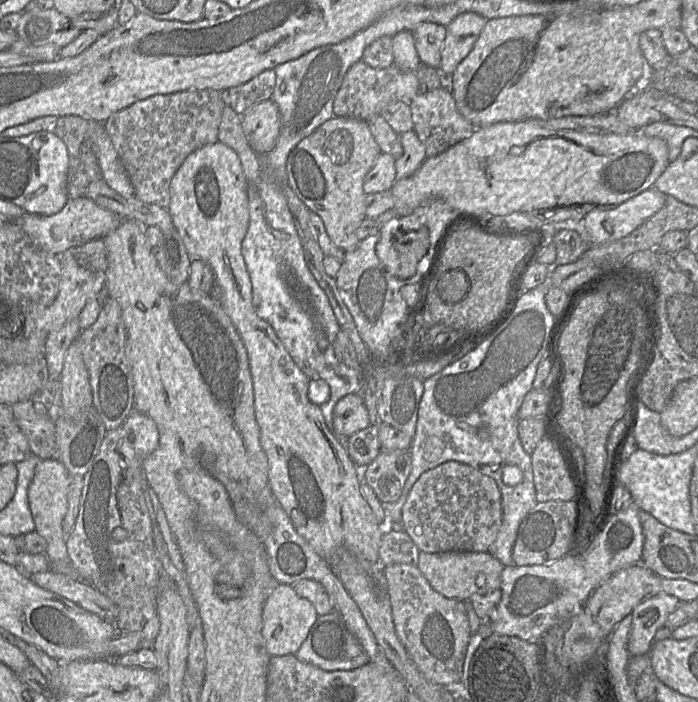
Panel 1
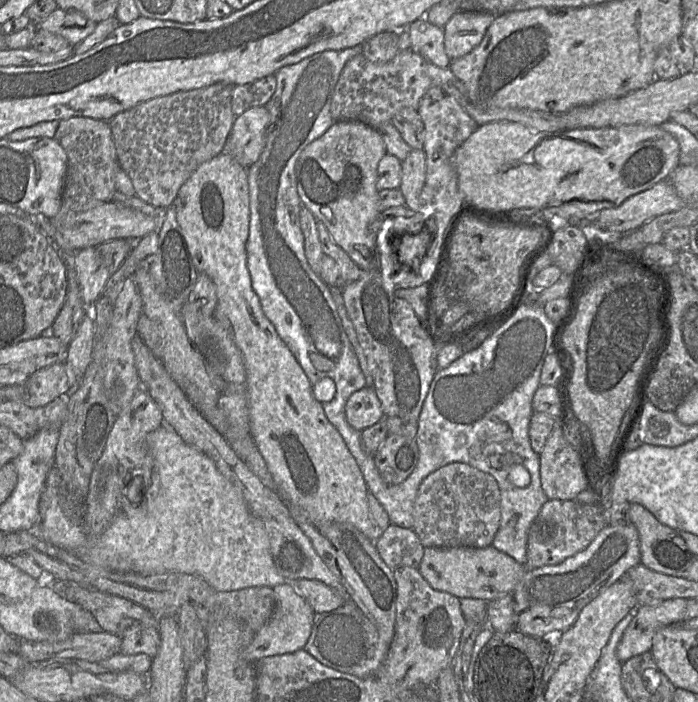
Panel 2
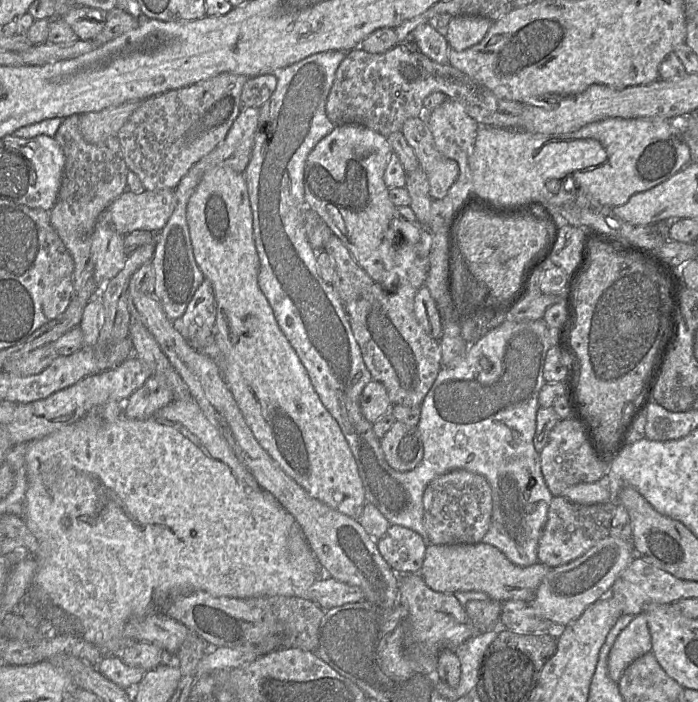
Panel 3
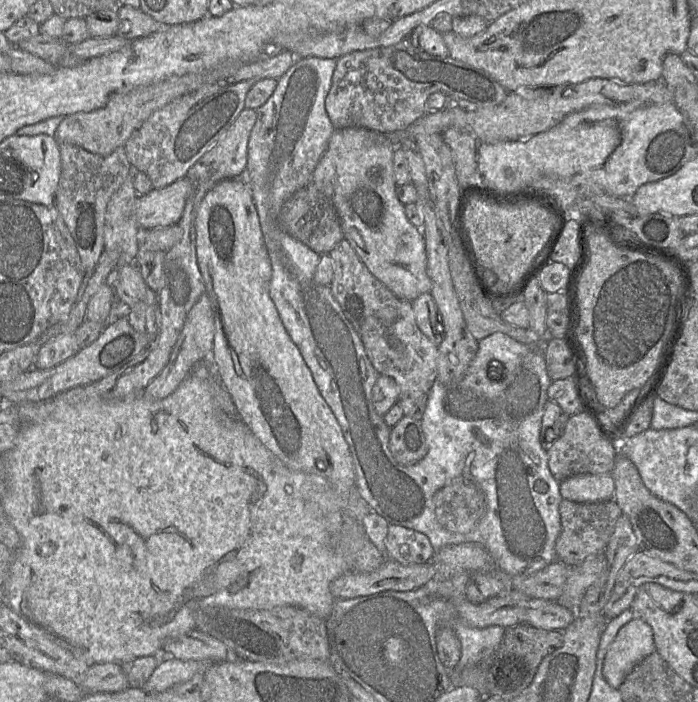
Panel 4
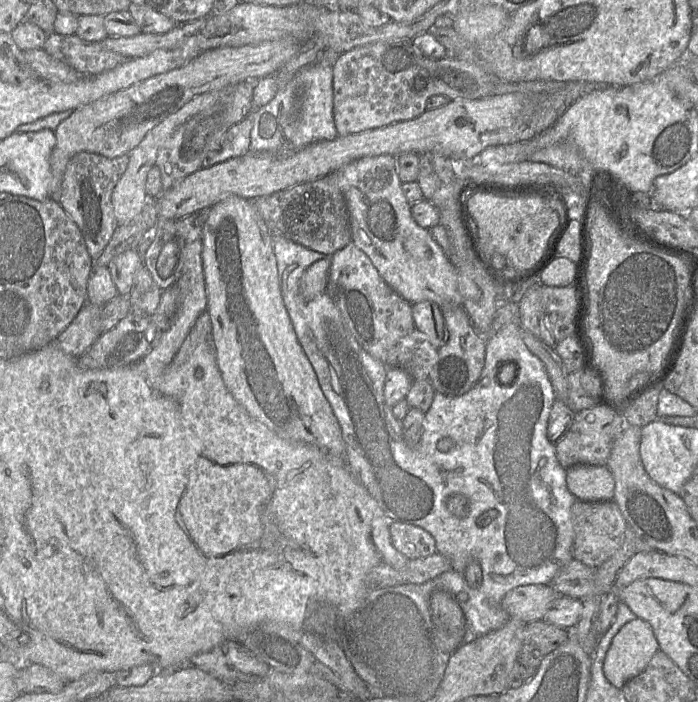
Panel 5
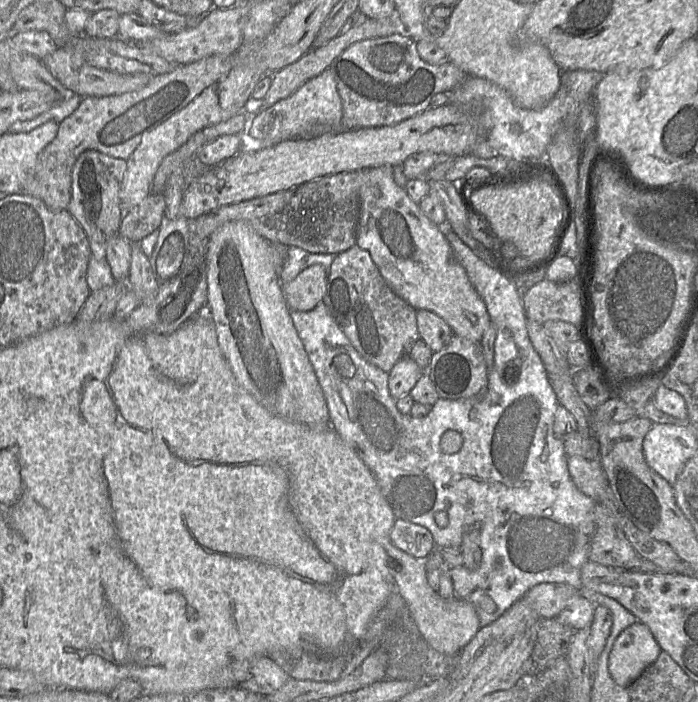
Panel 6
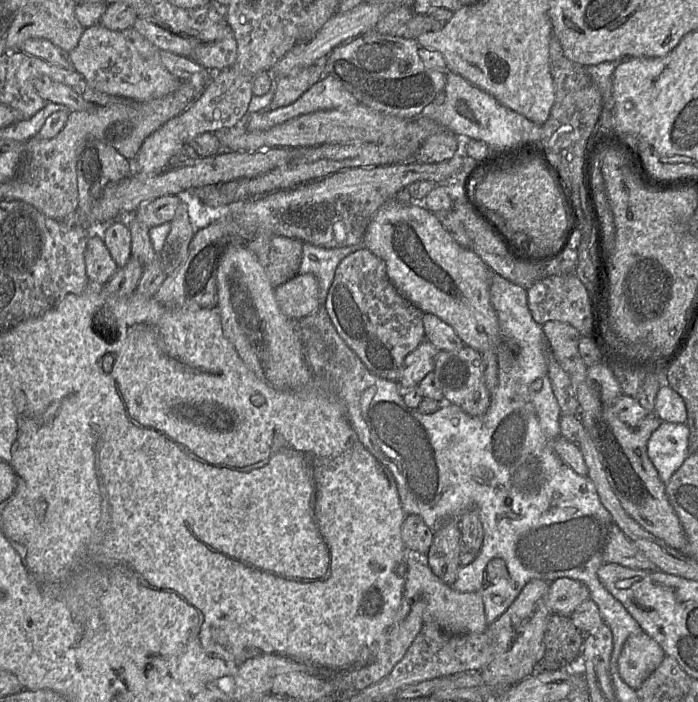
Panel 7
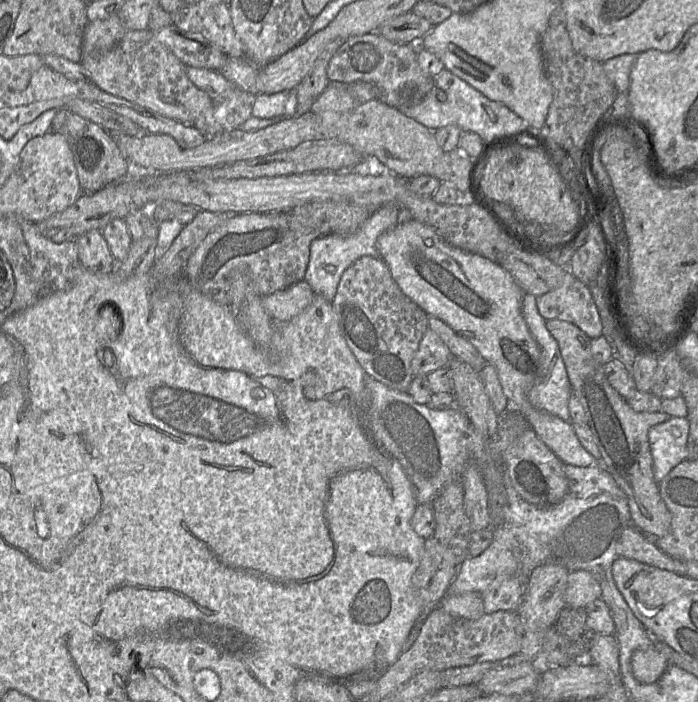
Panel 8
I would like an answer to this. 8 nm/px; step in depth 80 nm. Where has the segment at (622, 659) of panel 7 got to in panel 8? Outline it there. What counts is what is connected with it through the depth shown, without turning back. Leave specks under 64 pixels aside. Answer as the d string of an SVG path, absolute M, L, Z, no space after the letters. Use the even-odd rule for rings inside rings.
M656 648L635 650L631 656L634 678L642 684L657 681L667 668L666 656Z

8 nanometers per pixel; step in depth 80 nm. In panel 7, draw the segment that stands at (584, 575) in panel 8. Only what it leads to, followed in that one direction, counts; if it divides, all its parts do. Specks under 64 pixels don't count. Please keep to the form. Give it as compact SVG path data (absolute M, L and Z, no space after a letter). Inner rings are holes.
M563 577L549 583L546 605L551 614L569 616L588 599L589 590L584 583Z

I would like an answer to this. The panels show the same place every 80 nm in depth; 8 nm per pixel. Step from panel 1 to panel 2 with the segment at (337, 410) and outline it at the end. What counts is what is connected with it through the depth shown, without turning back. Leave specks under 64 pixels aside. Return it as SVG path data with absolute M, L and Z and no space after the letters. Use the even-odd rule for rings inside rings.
M365 386L354 392L346 403L345 416L347 422L358 431L380 421L384 413L374 387Z

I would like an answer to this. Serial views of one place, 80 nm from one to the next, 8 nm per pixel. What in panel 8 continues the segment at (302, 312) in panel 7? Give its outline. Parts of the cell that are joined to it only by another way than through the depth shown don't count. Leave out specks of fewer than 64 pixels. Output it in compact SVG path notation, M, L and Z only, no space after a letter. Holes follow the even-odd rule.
M299 281L290 287L264 296L262 305L275 322L285 322L299 315L313 301L315 293L305 281Z

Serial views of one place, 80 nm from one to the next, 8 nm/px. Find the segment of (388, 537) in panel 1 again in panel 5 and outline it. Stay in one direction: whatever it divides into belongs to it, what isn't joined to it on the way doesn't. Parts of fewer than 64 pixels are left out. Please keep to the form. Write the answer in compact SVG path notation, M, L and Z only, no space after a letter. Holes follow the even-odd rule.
M393 522L389 526L389 531L394 548L409 560L426 558L436 552L434 538L423 528Z

